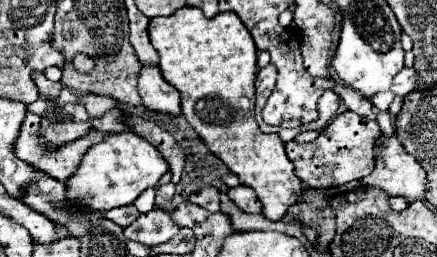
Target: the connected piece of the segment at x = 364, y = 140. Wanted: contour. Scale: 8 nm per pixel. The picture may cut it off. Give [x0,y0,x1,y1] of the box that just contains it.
[285,111,381,189]

